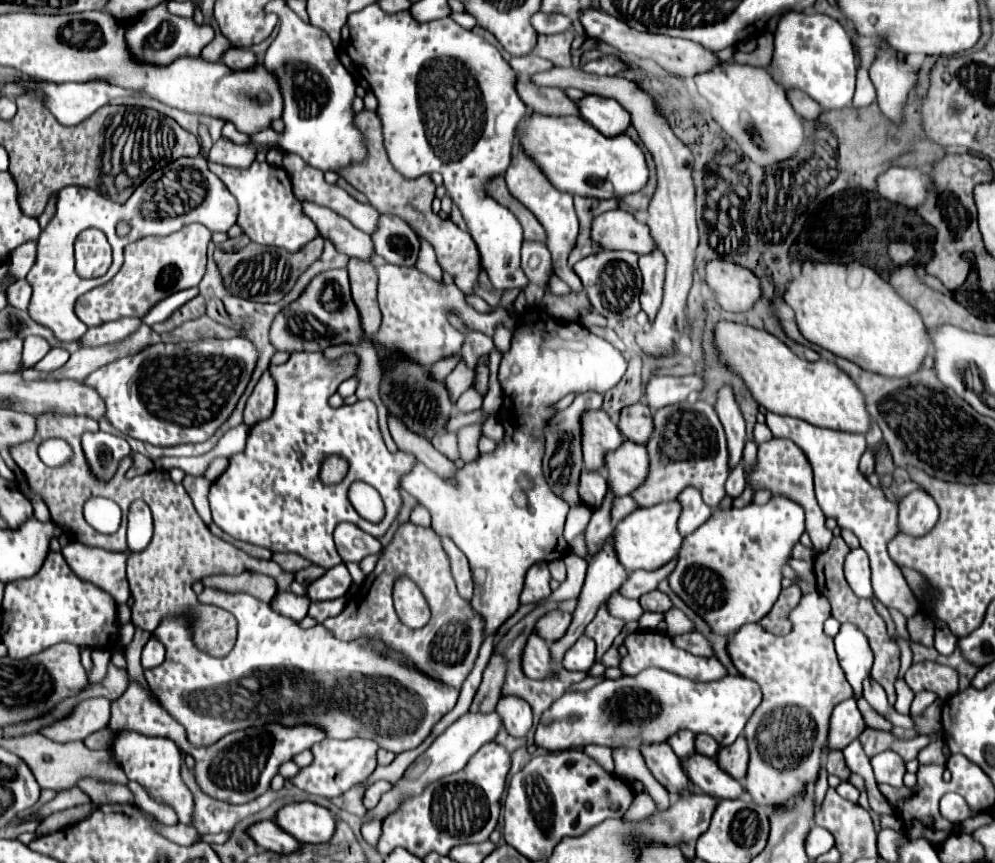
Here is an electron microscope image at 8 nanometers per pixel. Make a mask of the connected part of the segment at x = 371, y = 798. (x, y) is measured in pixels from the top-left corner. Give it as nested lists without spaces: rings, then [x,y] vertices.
[[[385,780],[375,782],[373,786],[369,786],[369,788],[365,790],[365,796],[363,796],[363,804],[365,804],[365,808],[367,808],[367,810],[375,808],[377,802],[379,802],[379,796],[381,796],[383,792],[387,792],[387,788],[393,788],[393,786],[391,786],[389,782],[385,782]]]

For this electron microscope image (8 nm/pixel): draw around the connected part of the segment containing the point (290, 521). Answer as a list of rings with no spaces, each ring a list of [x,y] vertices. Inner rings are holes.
[[[295,352],[285,364],[269,368],[277,384],[275,410],[271,418],[251,428],[245,450],[229,458],[229,468],[209,488],[209,504],[211,504],[213,522],[223,532],[227,532],[229,536],[237,540],[269,548],[271,552],[295,552],[311,560],[313,564],[329,570],[335,564],[342,562],[333,544],[333,530],[337,524],[351,522],[355,526],[361,526],[363,532],[375,538],[381,538],[389,530],[389,526],[395,522],[401,510],[401,504],[403,504],[403,498],[399,492],[401,478],[415,468],[417,458],[401,450],[391,453],[385,448],[385,442],[377,426],[377,410],[373,402],[355,402],[353,406],[341,406],[337,410],[327,404],[329,396],[337,390],[337,384],[341,384],[347,376],[355,372],[355,364],[357,364],[355,356],[343,356],[335,364],[329,364],[321,352]],[[331,454],[345,458],[349,464],[349,472],[339,484],[329,486],[321,482],[319,472],[321,472],[323,460]],[[355,480],[371,484],[381,494],[385,508],[387,508],[387,516],[379,524],[371,524],[363,520],[349,504],[347,488]]]

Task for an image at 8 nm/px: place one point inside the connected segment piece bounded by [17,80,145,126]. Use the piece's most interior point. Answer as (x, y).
(72, 103)

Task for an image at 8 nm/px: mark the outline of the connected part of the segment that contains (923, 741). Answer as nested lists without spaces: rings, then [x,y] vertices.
[[[917,736],[917,738],[913,738],[913,740],[903,740],[901,744],[903,744],[903,746],[901,746],[899,750],[895,750],[895,752],[899,752],[899,756],[901,756],[905,762],[909,762],[909,760],[917,758],[917,752],[919,752],[923,746],[929,744],[929,738]]]

